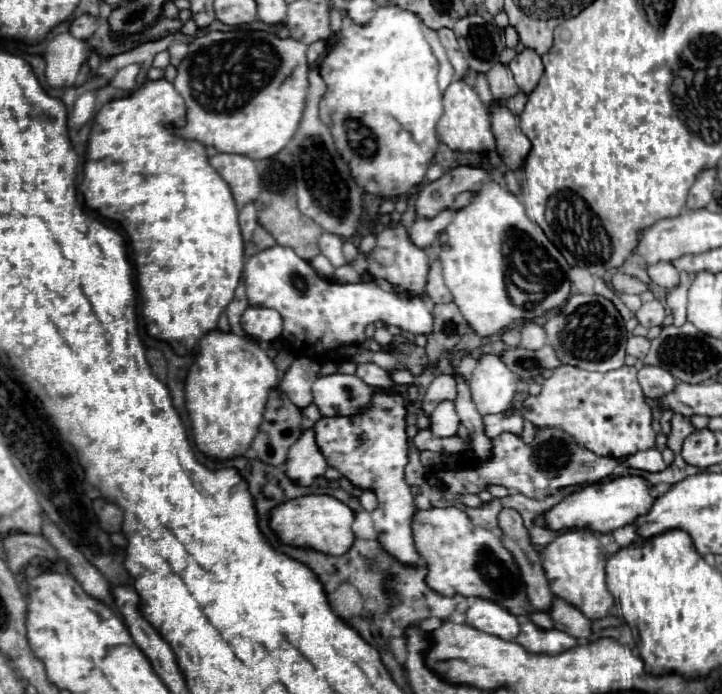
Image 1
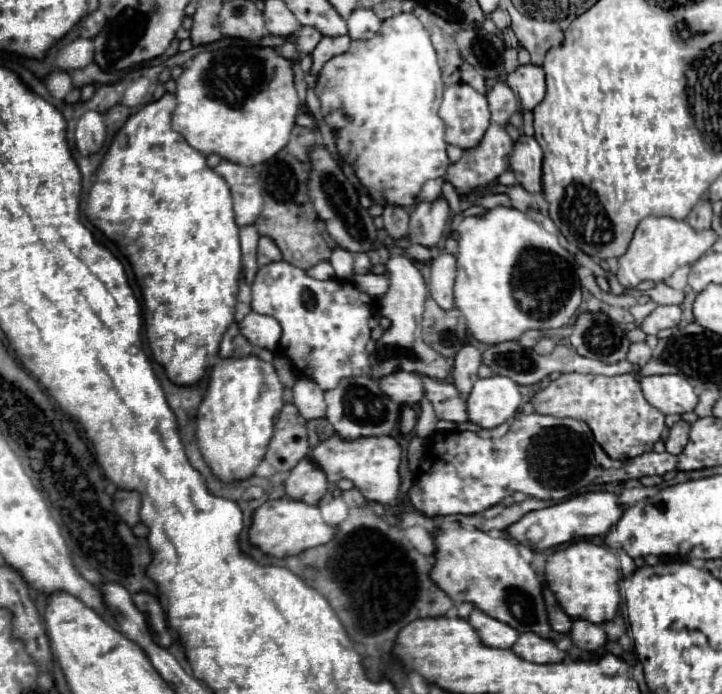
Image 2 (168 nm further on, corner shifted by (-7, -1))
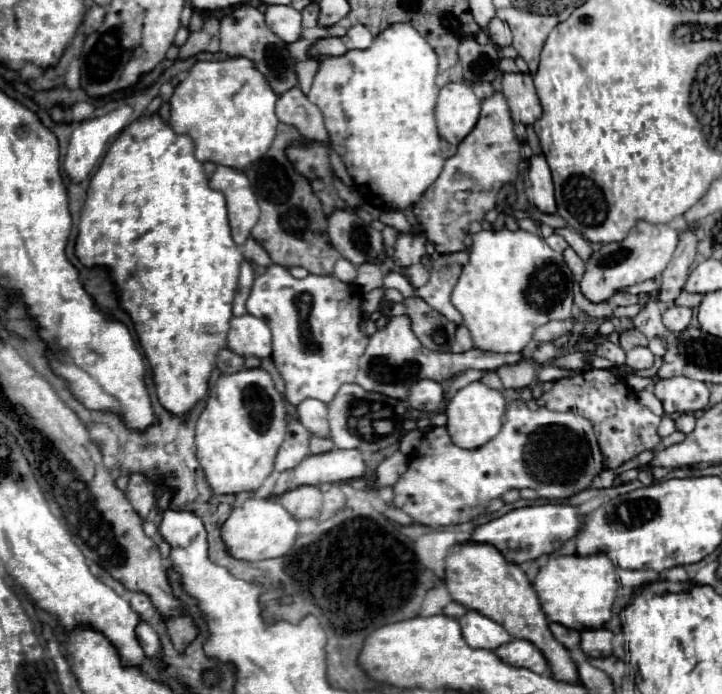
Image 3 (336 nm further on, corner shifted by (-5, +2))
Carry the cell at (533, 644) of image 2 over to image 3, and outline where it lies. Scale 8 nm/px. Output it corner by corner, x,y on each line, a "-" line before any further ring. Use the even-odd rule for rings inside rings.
513,639
509,643
505,643
503,647
499,647
495,651
505,663
517,665
517,667
527,667
535,673
545,675
549,671
549,663
545,659
545,655
531,643
525,639

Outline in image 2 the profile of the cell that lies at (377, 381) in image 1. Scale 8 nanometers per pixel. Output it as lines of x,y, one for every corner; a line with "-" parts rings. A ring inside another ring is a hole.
399,370
397,374
389,374
389,376
381,378
379,380
379,386
399,406
419,404
423,400
423,396
425,396
423,380
419,376
415,376
415,374
403,372
403,370

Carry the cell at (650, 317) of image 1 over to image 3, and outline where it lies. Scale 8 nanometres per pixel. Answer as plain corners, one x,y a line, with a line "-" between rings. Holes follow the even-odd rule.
671,305
663,311
663,325
673,331
673,333
681,333
683,329
689,327
691,323
691,309
689,307
677,307
677,305

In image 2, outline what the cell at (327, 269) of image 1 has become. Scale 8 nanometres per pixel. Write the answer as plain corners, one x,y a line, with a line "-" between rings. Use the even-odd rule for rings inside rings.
321,262
321,264
313,266
313,268
309,268
307,274
311,278
317,278
317,280
325,280
325,278
333,278
335,276
333,274
333,266
329,266
329,262

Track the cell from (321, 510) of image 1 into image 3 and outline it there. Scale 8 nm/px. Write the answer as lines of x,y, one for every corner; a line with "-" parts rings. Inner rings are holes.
249,497
243,505
233,509
231,517
221,529
221,535
233,557
245,561
263,561
271,557
283,557
295,547
299,537
299,521
293,519
293,515
285,511
279,501

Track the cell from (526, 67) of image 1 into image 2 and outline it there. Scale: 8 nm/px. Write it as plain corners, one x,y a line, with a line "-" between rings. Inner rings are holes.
519,66
507,74
505,84
517,94
521,110
533,110
545,98
545,72
541,66

